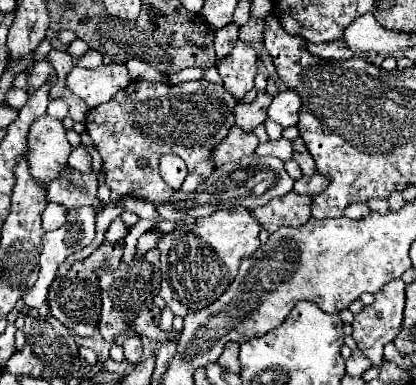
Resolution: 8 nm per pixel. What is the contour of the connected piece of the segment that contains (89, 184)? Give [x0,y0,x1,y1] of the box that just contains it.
[48,165,102,213]

